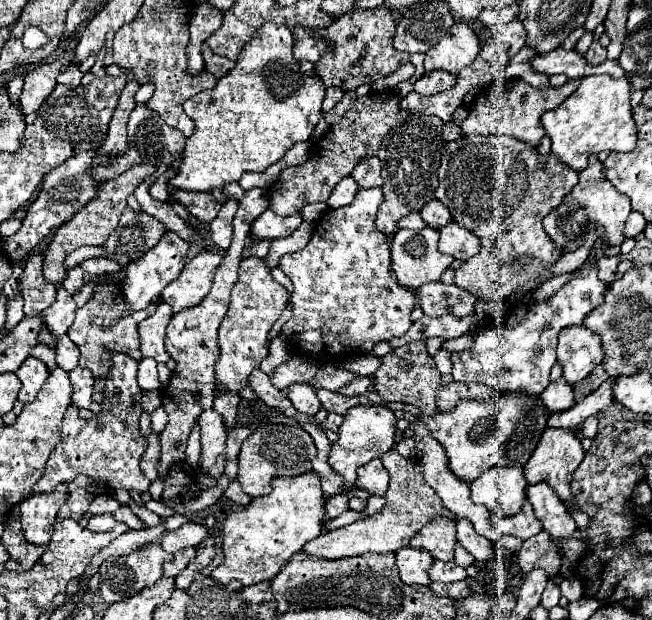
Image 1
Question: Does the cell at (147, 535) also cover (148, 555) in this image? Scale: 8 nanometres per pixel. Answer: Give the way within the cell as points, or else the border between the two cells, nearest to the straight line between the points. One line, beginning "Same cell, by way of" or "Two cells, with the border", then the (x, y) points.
Two cells, with the border (99, 572), (98, 569), (105, 560), (129, 555), (147, 544), (159, 542)

